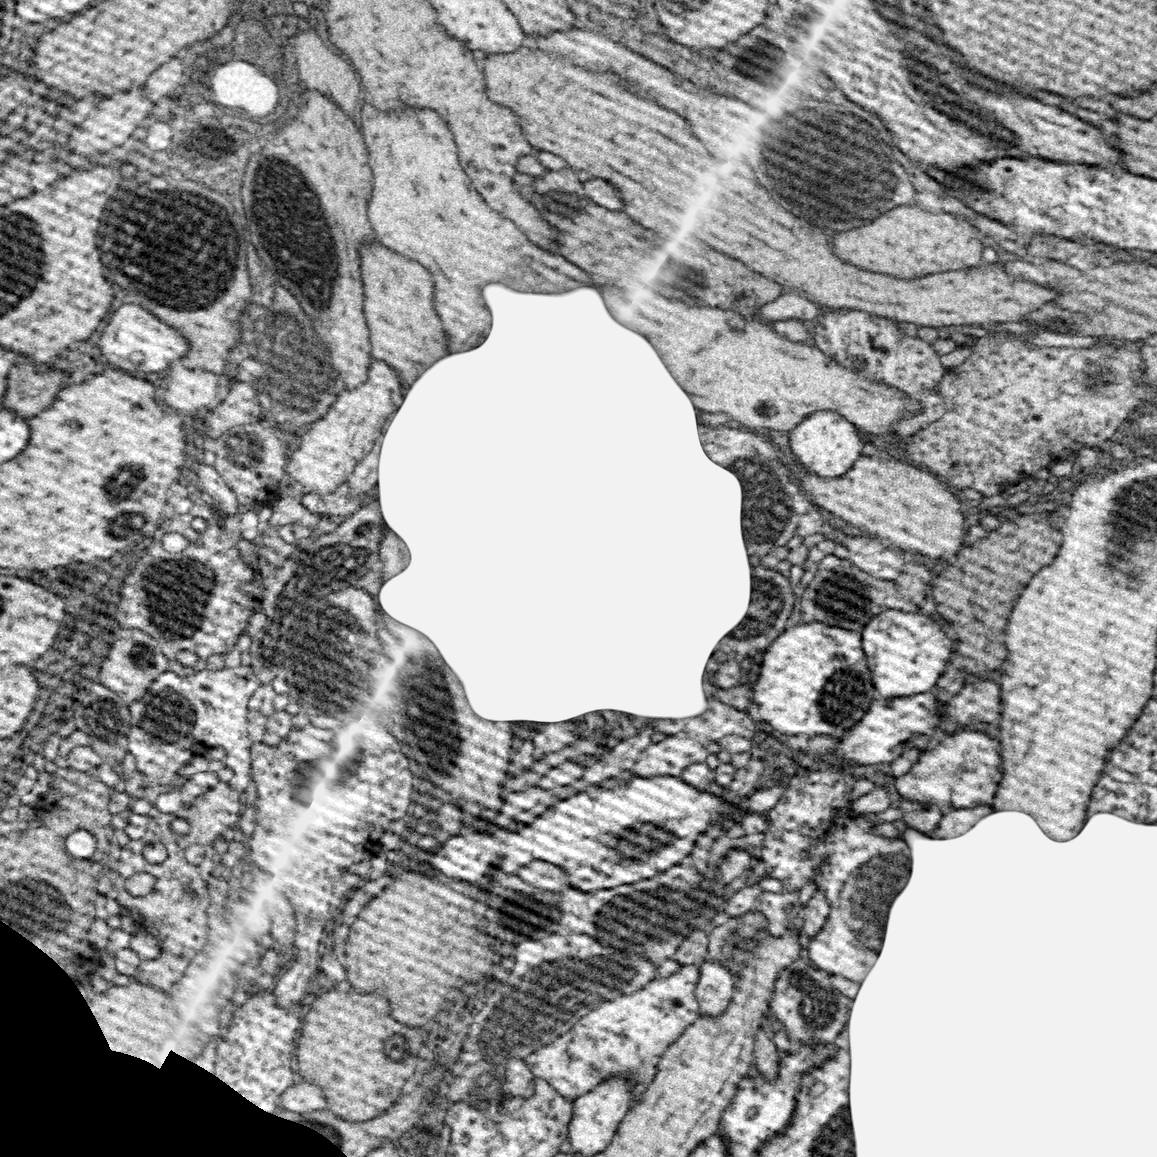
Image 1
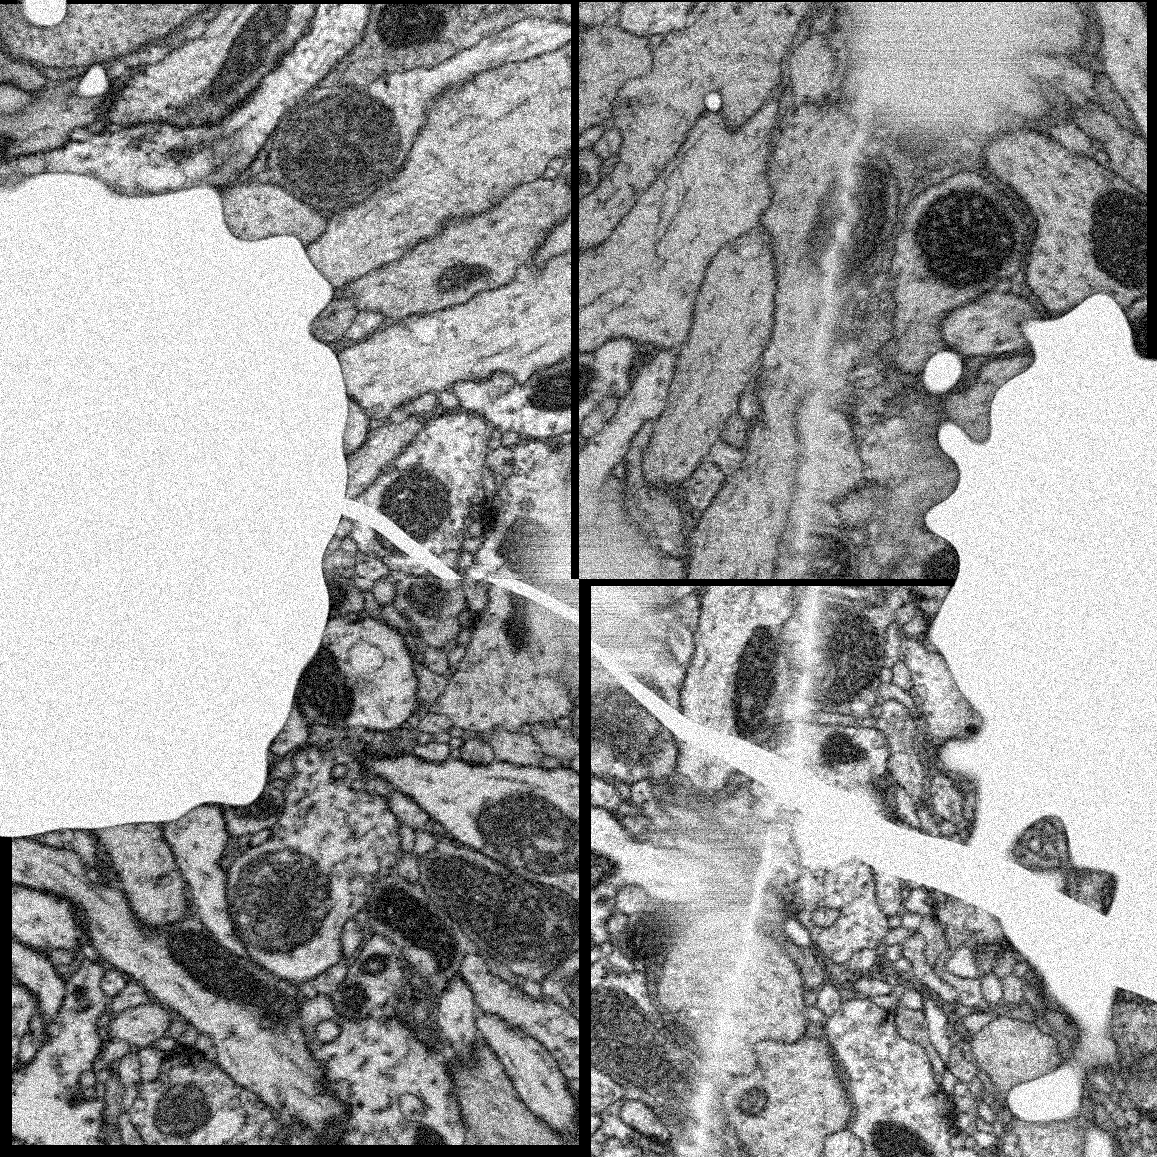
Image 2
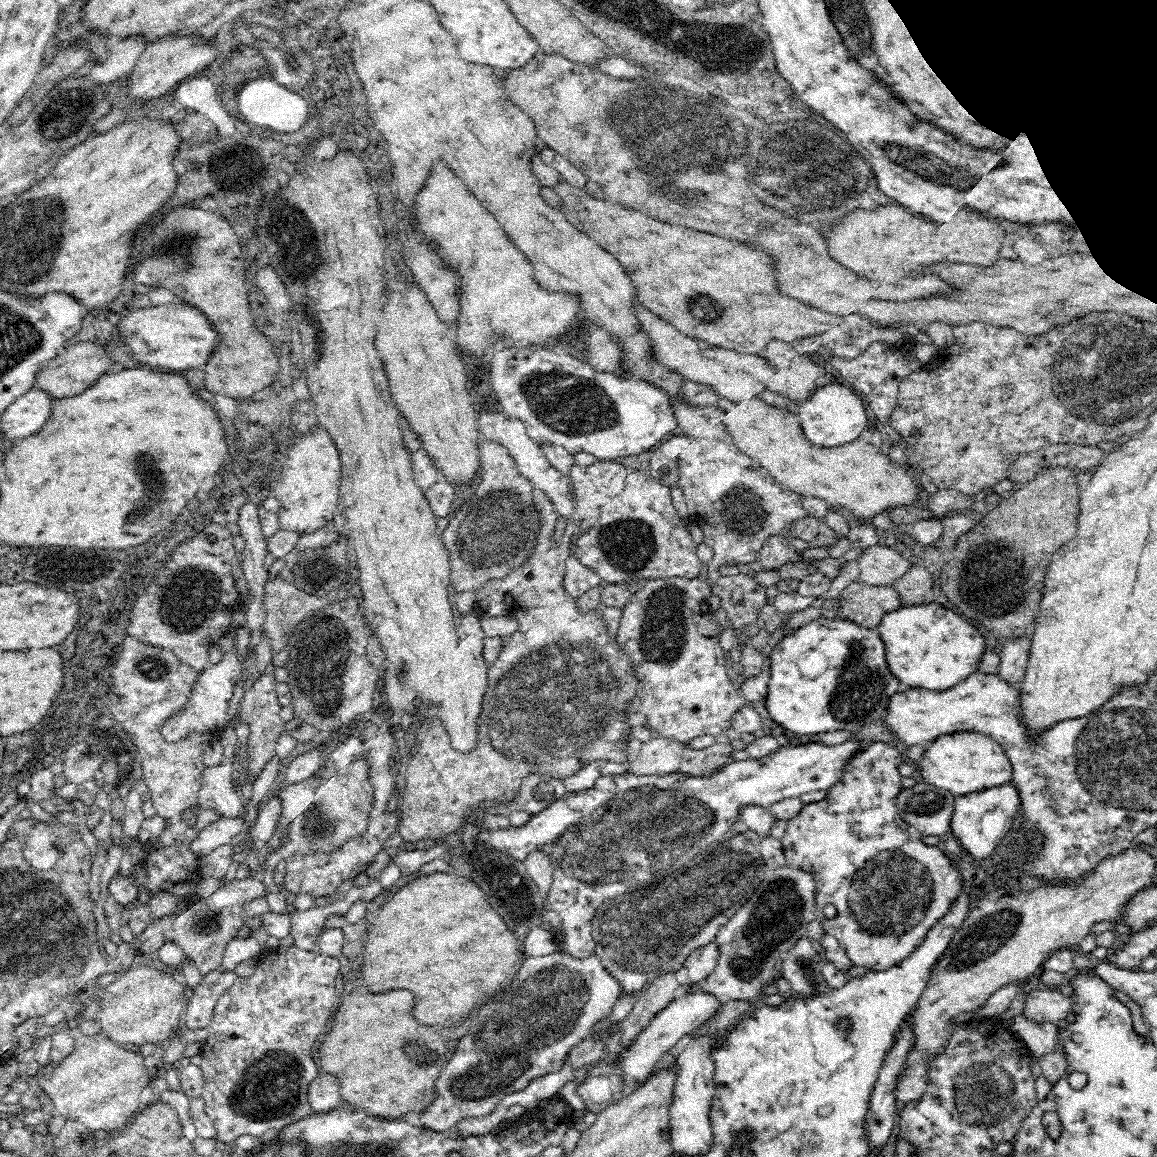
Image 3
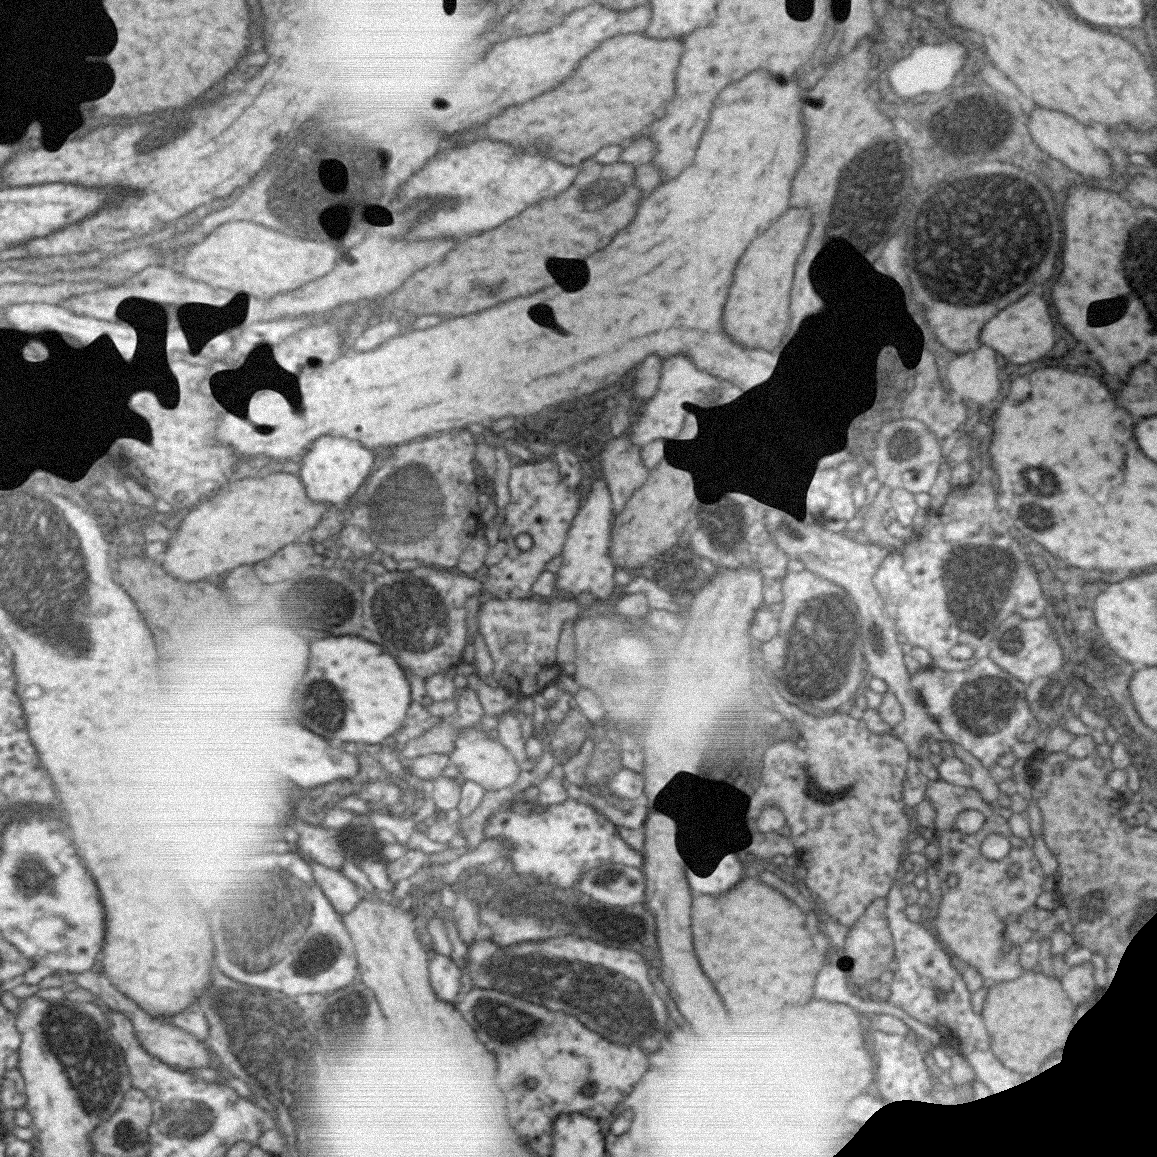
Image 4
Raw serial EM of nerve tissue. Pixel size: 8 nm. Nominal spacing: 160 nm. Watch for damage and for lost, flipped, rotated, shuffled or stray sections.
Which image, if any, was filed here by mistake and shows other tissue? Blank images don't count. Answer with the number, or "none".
none

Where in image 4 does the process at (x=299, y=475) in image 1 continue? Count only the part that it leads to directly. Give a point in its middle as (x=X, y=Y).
(x=658, y=288)

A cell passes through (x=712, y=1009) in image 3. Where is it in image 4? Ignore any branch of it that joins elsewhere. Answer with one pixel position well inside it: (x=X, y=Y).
(x=577, y=1146)

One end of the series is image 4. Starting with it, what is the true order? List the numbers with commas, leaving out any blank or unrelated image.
4, 1, 2, 3

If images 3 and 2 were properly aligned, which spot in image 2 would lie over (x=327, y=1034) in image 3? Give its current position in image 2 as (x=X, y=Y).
(x=834, y=1087)

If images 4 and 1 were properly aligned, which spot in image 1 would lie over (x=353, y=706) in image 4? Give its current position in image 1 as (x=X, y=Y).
(x=808, y=698)

